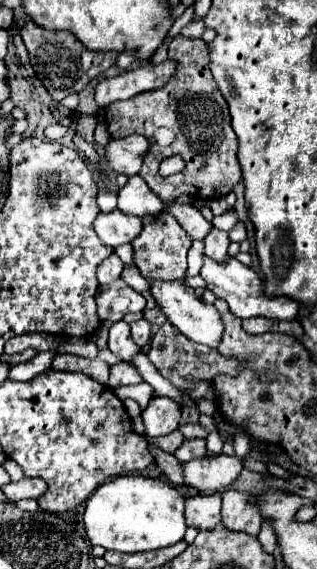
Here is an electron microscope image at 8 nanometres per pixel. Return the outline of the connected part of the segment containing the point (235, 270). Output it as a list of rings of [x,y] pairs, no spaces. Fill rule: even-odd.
[[[203,256],[203,268],[201,278],[207,282],[207,288],[217,296],[223,298],[229,304],[229,310],[237,318],[251,318],[251,316],[263,316],[271,320],[291,320],[297,318],[299,304],[291,298],[267,298],[263,294],[263,280],[245,264],[241,264],[237,258],[229,256],[225,262],[215,262],[213,258]]]

